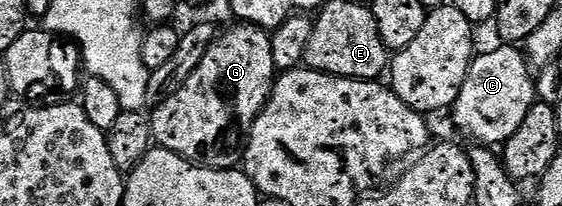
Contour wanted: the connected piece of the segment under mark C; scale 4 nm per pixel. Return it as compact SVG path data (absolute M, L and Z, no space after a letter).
M497 45L494 51L485 51L474 58L467 69L467 81L459 89L459 97L453 103L453 123L477 145L503 145L515 137L523 117L538 102L534 72L525 52L517 45Z

